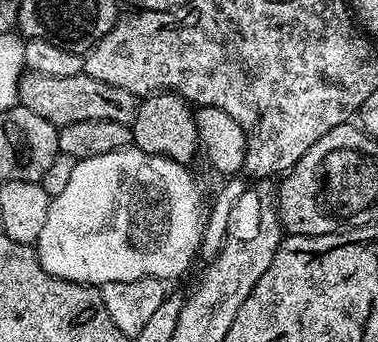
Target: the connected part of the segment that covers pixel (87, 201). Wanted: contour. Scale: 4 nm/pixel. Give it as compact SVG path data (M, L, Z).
M131 145L104 157L77 160L64 193L53 196L48 221L40 229L36 254L48 273L73 283L101 285L116 281L161 279L171 281L190 267L202 246L204 203L202 191L190 176L191 168L162 155L146 155Z

